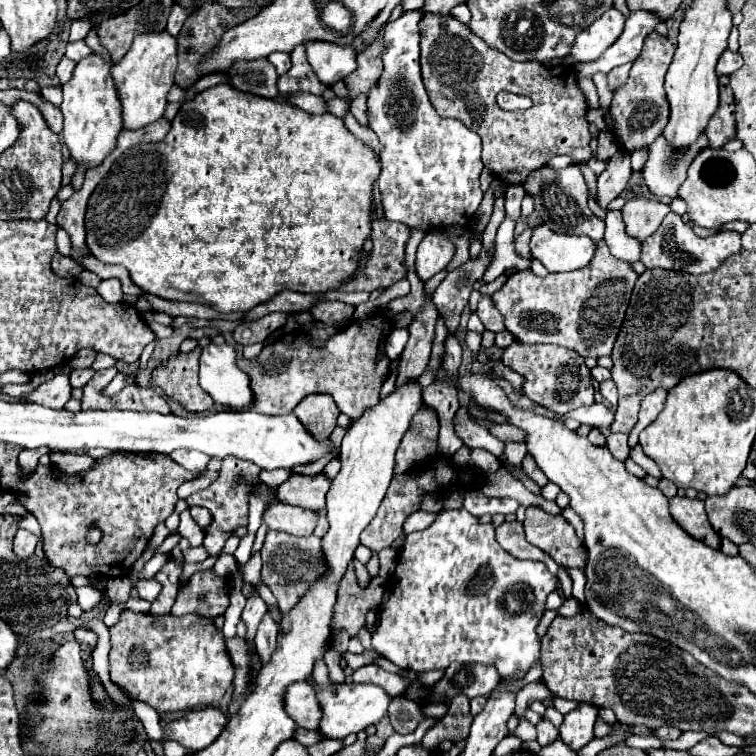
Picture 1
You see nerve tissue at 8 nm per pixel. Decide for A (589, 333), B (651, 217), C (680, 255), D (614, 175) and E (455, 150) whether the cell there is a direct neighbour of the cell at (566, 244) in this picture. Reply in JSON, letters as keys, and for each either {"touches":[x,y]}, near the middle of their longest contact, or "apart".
{"A":{"touches":[577,268]},"B":"apart","C":"apart","D":"apart","E":"apart"}

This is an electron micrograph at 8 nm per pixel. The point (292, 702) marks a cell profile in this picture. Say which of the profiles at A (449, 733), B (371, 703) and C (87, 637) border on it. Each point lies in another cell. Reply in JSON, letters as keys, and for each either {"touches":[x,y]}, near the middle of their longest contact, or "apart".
{"A":"apart","B":{"touches":[317,702]},"C":"apart"}

